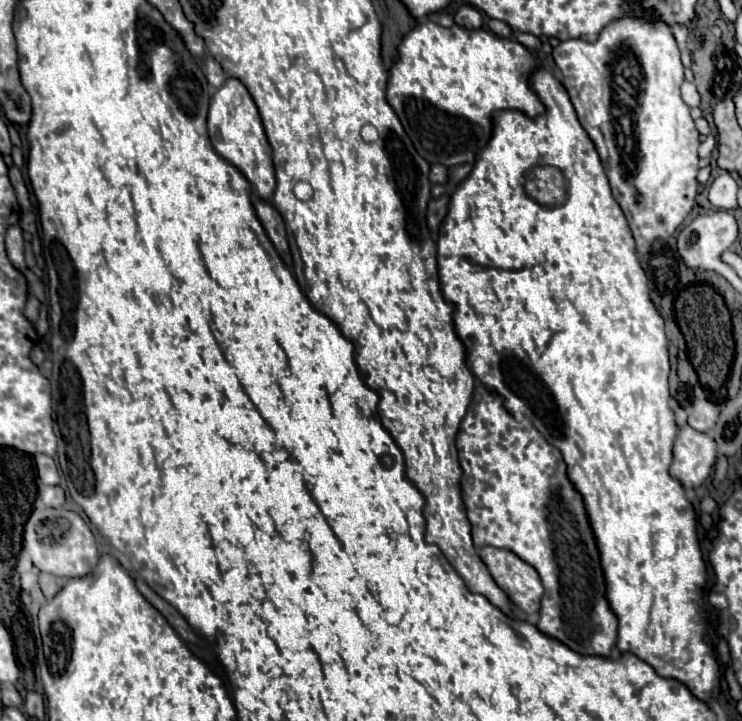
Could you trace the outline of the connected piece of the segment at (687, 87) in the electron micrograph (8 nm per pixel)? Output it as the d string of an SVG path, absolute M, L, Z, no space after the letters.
M685 82L685 84L681 86L681 96L683 96L685 104L687 104L687 106L691 106L691 108L699 106L699 102L701 102L699 92L697 92L697 88L695 88L691 82Z

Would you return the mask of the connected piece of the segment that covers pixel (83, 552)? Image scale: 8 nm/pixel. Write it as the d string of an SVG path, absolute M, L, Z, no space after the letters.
M41 506L31 512L23 532L23 548L29 552L33 564L41 572L49 572L63 578L87 574L87 570L91 570L91 566L95 566L99 558L95 538L85 520L77 512L67 510L63 506L61 508Z

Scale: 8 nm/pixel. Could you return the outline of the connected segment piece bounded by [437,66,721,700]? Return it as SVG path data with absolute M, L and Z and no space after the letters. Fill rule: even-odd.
M539 66L529 76L529 86L545 106L545 112L531 118L521 110L499 110L491 116L493 134L491 140L479 154L475 156L475 164L471 174L465 178L461 186L457 186L449 198L449 212L439 228L439 240L437 240L437 266L439 266L439 282L443 282L441 290L447 300L455 304L455 328L459 338L467 346L467 364L473 370L473 374L487 386L497 390L505 398L507 410L511 414L519 414L519 418L527 416L535 428L557 446L565 458L567 474L571 482L575 482L577 490L583 494L583 500L587 502L587 512L591 514L591 526L595 530L595 536L599 538L599 552L603 558L603 572L607 574L607 600L611 604L611 610L615 612L619 620L619 638L617 648L621 652L631 652L649 666L655 668L659 676L665 678L677 678L683 682L697 698L709 700L711 694L719 692L719 662L715 658L715 652L711 644L705 640L705 626L697 600L701 598L701 588L705 586L705 562L697 540L697 520L693 506L685 498L683 486L669 476L669 464L671 464L671 446L677 434L675 416L667 404L669 400L669 352L667 352L667 336L663 332L663 318L657 314L653 302L649 300L649 286L647 276L637 260L635 252L635 240L631 236L631 230L627 226L627 220L623 216L623 210L611 196L607 174L601 166L599 154L595 150L595 144L587 138L587 132L583 130L573 104L569 100L569 94L565 86L555 78L553 72ZM537 164L549 164L563 170L567 178L569 196L565 204L547 208L537 204L533 198L529 198L523 190L525 172ZM567 222L583 222L583 230L567 230Z

